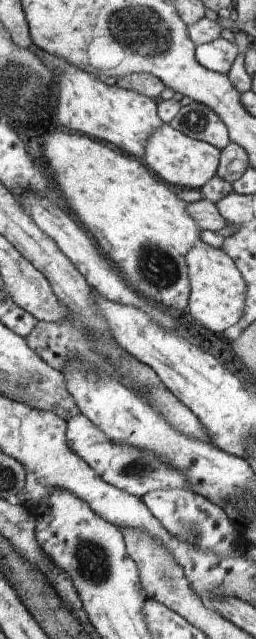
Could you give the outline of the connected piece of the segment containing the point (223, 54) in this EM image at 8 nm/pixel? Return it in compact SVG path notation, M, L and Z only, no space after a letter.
M225 38L197 45L195 50L195 59L199 64L223 75L229 74L238 55L238 46Z

